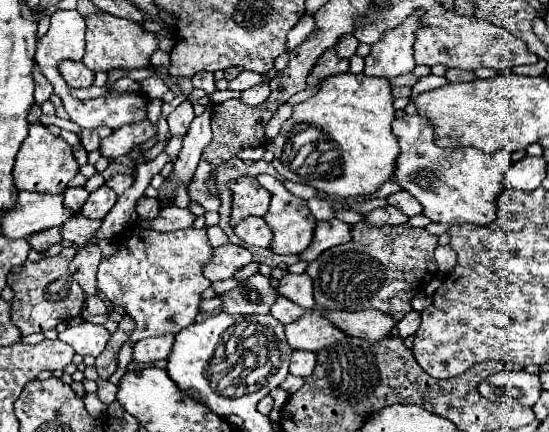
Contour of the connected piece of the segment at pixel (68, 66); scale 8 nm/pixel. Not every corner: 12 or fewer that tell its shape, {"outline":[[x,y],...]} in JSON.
{"outline":[[61,62],[59,72],[71,88],[91,86],[95,74],[83,62]]}

